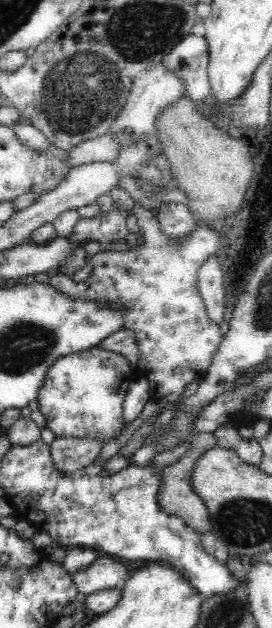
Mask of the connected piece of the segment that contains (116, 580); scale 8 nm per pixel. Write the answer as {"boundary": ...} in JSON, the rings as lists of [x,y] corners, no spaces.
{"boundary":[[[99,554],[86,569],[76,572],[72,577],[78,591],[88,595],[94,592],[121,588],[129,575],[121,561]]]}

